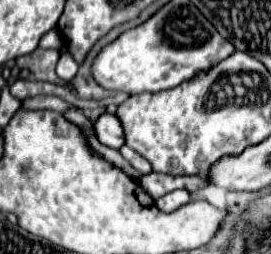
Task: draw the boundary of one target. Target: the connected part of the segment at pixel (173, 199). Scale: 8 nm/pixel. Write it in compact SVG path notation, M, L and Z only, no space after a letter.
M175 190L175 192L171 192L171 194L167 194L167 196L159 198L159 200L155 200L155 204L157 204L157 208L161 212L173 212L173 210L181 208L187 202L189 202L189 192L187 190Z

